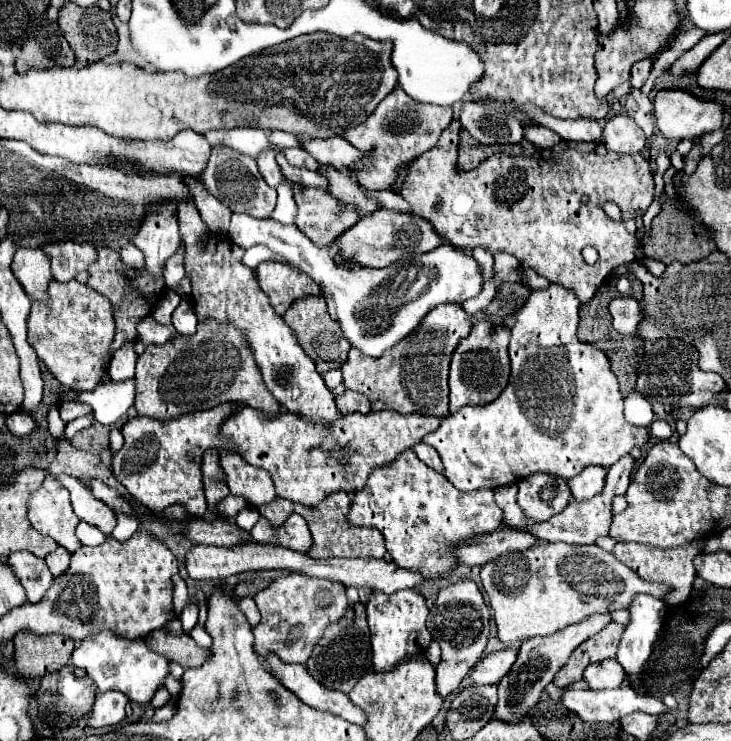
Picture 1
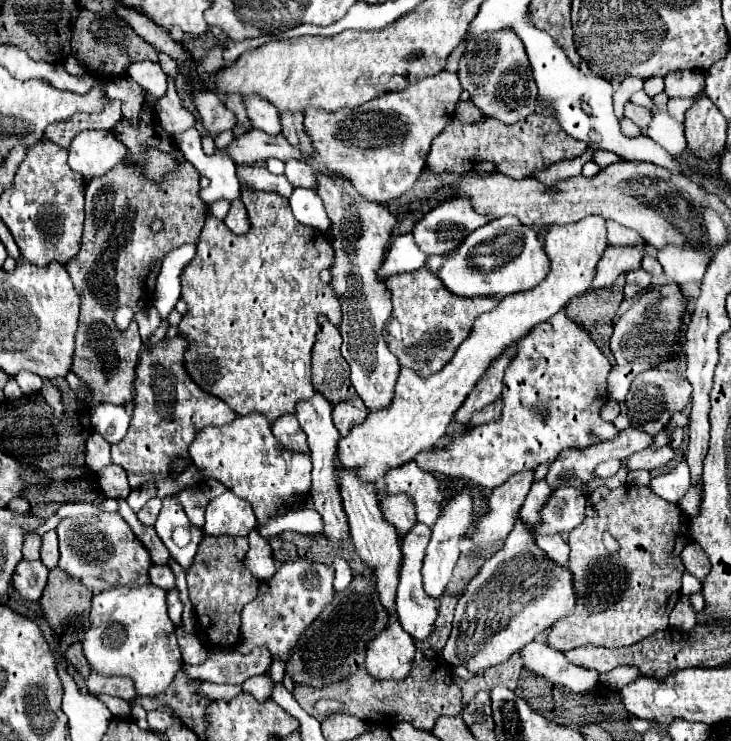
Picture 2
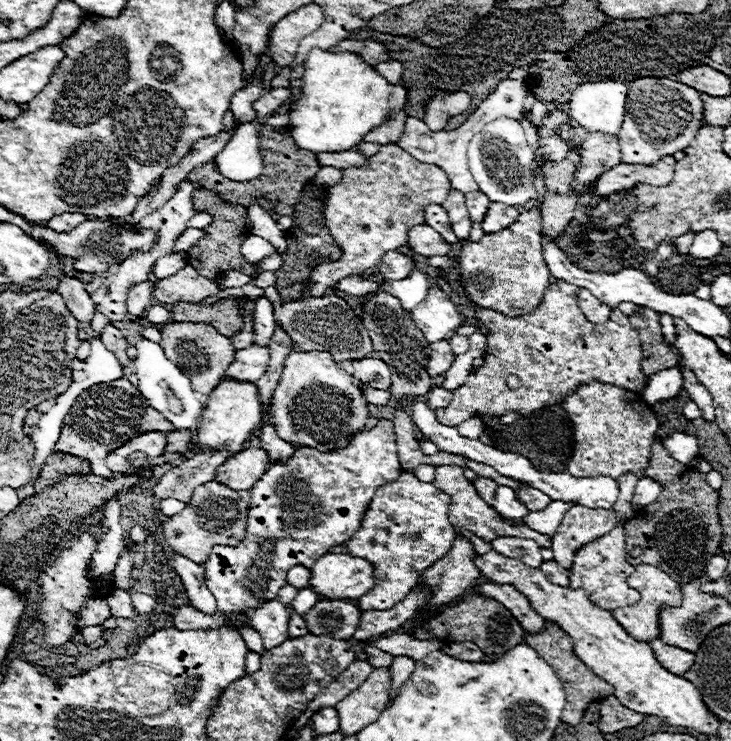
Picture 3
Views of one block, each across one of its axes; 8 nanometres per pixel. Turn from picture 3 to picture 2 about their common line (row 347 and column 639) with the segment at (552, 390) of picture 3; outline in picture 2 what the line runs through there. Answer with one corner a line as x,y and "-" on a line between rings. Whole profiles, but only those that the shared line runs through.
624,484
616,490
600,488
592,496
588,496
584,522
568,534
570,544
568,568
572,570
576,582
576,600
578,600
576,610
570,618
558,620
552,626
546,644
560,652
572,650
582,644
620,648
640,642
658,630
666,630
668,616
680,598
680,578
686,572
680,556
684,546
692,542
690,534
686,538
686,532
688,532
688,518
680,510
680,506
660,498
650,486

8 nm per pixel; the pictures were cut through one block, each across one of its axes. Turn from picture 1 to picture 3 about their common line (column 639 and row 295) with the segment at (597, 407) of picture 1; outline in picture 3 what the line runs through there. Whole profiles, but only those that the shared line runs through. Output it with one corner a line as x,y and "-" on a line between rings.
430,286
426,300
414,308
412,318
428,342
448,338
460,324
460,316
454,304
438,286

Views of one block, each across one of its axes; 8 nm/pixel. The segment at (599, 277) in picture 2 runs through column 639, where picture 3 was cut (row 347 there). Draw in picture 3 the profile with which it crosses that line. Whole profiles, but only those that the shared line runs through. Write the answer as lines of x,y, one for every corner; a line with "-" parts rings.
252,344
244,350
236,352
236,360
228,366
226,376
256,382
268,366
268,346

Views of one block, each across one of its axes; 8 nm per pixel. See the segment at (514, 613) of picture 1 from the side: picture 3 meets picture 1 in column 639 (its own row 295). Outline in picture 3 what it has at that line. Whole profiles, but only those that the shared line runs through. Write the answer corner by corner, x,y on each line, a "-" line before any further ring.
580,288
578,294
576,294
576,302
582,310
582,314
594,322
594,324
604,324
610,320
610,314
612,314
612,308
608,304
604,304
602,300
598,300
596,296
592,296
586,288

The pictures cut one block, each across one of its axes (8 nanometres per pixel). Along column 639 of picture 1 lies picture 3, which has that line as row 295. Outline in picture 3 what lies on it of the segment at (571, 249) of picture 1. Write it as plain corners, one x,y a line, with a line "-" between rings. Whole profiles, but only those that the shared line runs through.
184,266
180,272
176,272
170,278
158,280
154,288
154,298
164,304
176,304
176,302
200,302
208,296
216,296
222,288
216,280
210,280
194,266

